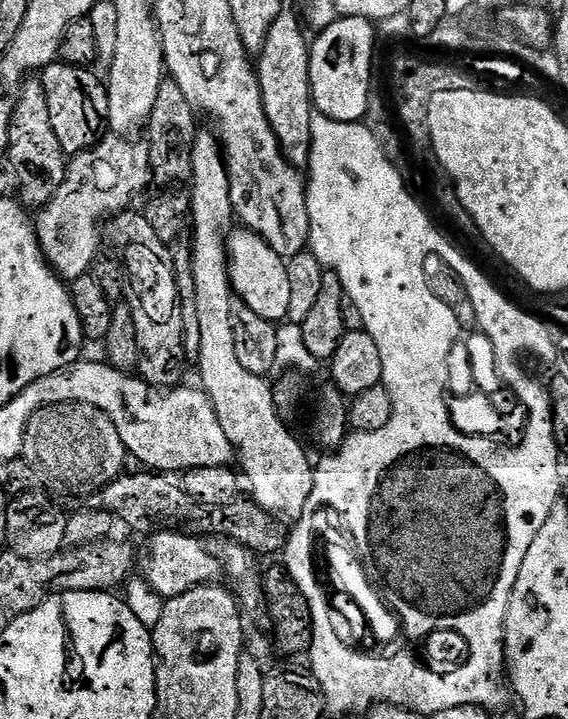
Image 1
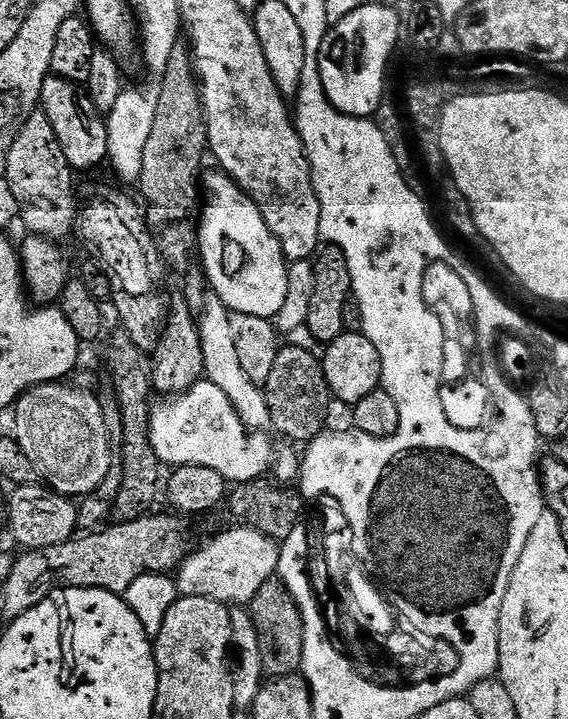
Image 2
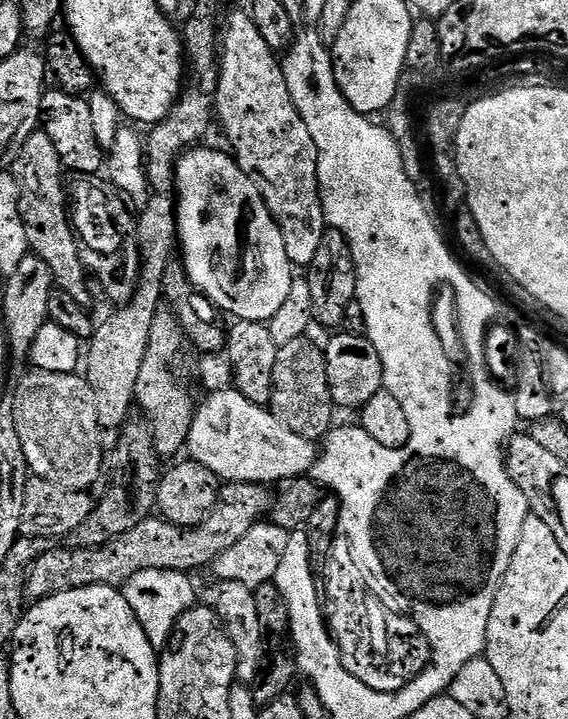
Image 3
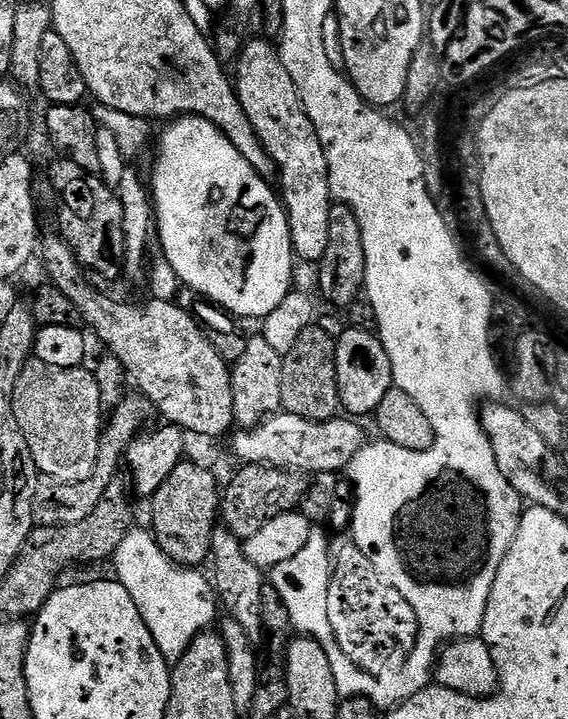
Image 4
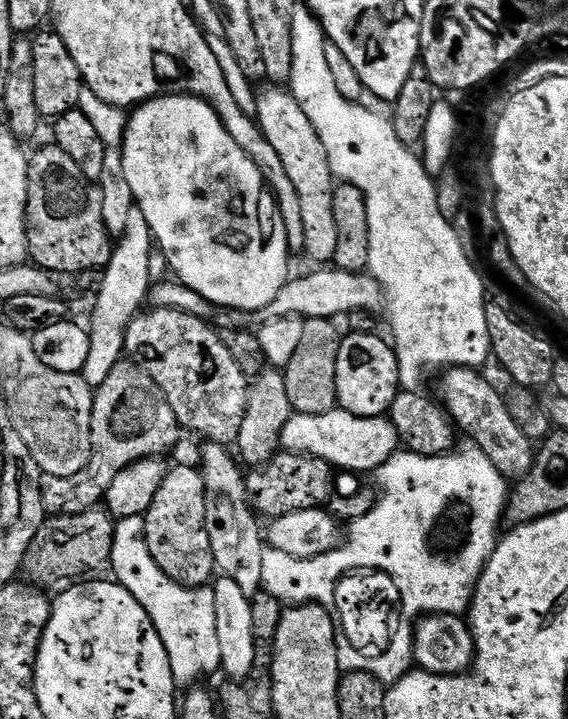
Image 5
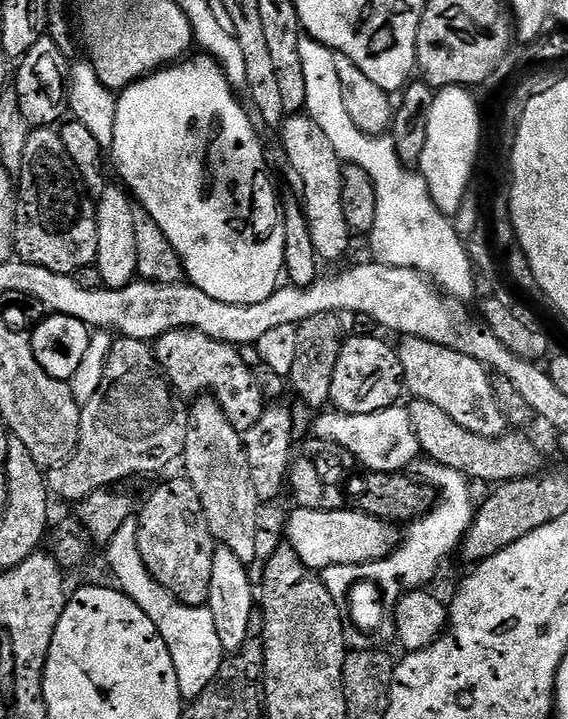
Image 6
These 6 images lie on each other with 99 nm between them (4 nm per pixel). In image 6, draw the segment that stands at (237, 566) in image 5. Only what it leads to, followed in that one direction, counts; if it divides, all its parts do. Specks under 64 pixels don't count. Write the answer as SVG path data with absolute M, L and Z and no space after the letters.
M201 395L191 405L188 414L188 433L182 457L186 478L198 490L204 517L217 545L234 550L246 565L254 560L256 515L264 501L251 480L250 462L244 449L244 438L239 427L230 422L223 406L211 395Z

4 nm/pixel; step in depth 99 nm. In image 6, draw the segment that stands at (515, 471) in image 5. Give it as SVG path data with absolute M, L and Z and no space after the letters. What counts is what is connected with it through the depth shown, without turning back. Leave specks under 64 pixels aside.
M440 355L444 356L399 357L398 368L404 371L404 380L413 392L411 395L417 400L434 402L434 406L438 406L438 410L446 410L446 414L450 414L450 418L454 418L458 426L466 426L486 437L505 435L510 425L504 416L497 389L492 389L493 377L489 369L469 356Z

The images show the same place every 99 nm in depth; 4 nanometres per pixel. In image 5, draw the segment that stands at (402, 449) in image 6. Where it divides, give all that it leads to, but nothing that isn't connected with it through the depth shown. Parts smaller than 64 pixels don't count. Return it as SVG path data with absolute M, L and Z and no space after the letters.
M337 406L334 411L326 414L293 414L280 434L279 447L285 452L322 458L336 470L345 468L348 472L372 474L396 455L401 443L391 419L384 416L362 418Z

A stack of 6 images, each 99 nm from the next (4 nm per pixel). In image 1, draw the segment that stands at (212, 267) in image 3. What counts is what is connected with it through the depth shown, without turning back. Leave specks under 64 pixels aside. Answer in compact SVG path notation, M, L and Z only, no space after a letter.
M249 230L236 231L228 233L228 278L233 293L262 318L283 321L290 310L290 278L286 260L276 254L259 234Z

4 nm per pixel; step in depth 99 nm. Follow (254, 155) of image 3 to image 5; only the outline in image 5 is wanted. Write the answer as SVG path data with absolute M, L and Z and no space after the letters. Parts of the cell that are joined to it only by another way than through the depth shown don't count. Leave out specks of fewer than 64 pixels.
M268 86L268 89L257 95L257 114L255 121L266 134L270 146L282 158L282 166L286 166L286 175L298 189L298 198L302 205L302 227L306 233L305 255L316 262L326 264L335 258L338 242L329 239L322 242L323 236L333 238L337 233L334 222L334 177L330 170L330 162L326 154L326 146L322 146L322 138L318 138L318 130L310 126L310 118L306 118L306 110L293 98L291 91L284 86Z

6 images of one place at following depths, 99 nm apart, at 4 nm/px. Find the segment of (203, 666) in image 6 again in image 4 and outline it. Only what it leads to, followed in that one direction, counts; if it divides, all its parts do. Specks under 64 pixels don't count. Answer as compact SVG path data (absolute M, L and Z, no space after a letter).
M134 526L128 531L126 538L122 538L122 546L118 546L116 551L115 564L115 579L126 586L130 598L134 598L138 614L145 616L146 630L150 630L165 660L180 660L185 650L196 641L196 637L213 627L212 619L216 616L216 608L218 612L218 597L213 581L209 577L207 580L203 571L182 568L165 556L147 527Z

